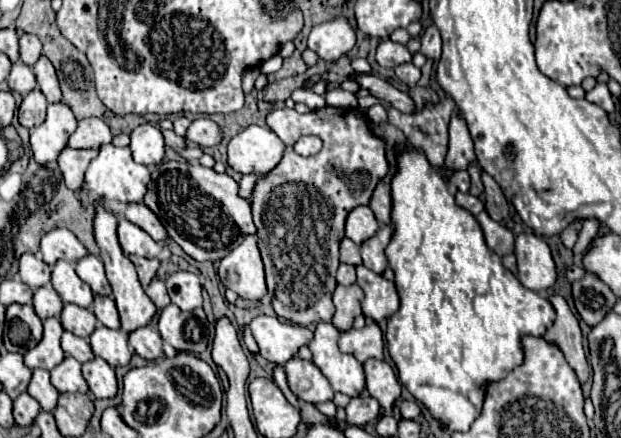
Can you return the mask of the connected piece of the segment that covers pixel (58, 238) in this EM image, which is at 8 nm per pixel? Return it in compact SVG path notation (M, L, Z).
M53 229L41 239L41 255L47 265L55 265L59 259L75 263L87 255L87 249L69 229Z

